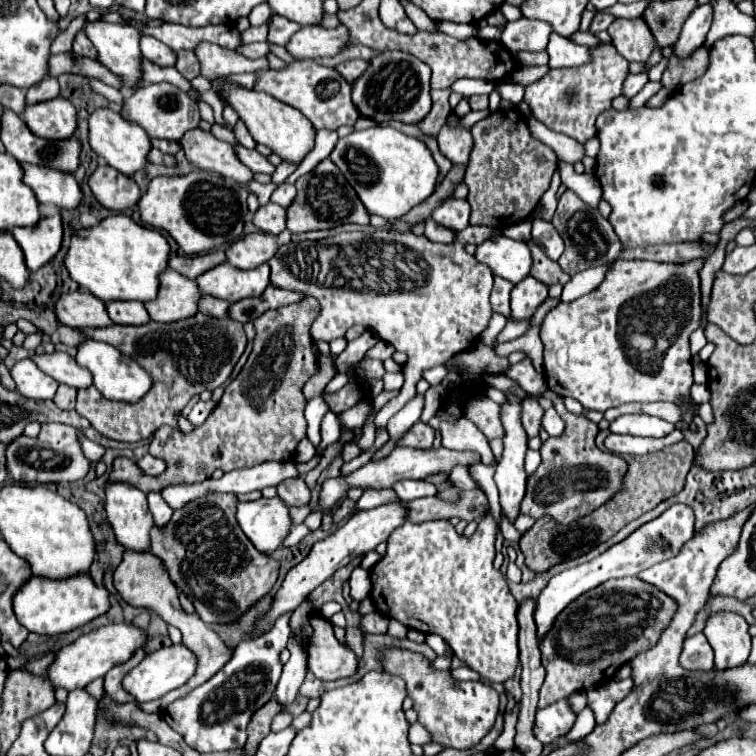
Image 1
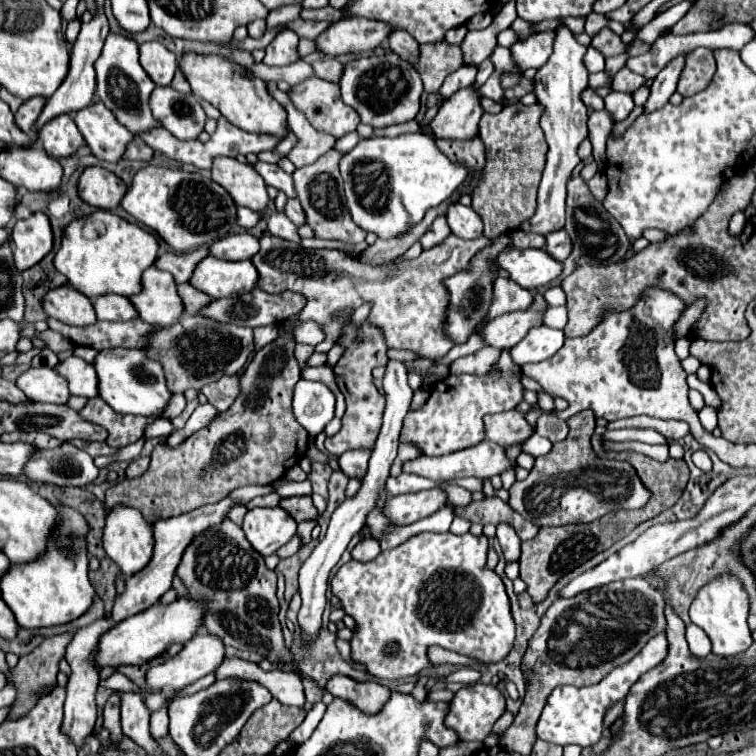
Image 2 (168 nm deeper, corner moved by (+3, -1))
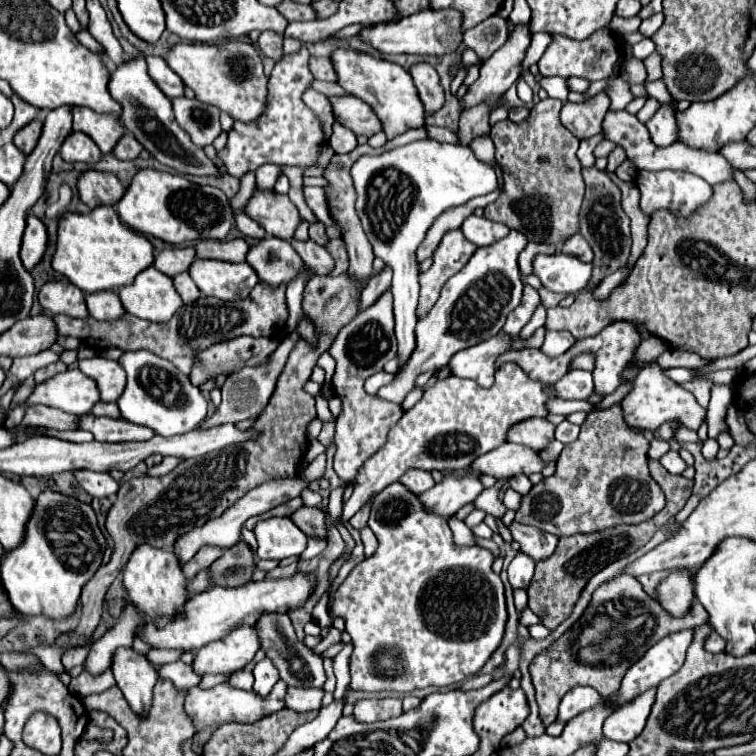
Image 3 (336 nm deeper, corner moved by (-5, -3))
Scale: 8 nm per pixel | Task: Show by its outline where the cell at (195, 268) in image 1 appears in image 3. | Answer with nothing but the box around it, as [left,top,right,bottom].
[155,247,195,277]

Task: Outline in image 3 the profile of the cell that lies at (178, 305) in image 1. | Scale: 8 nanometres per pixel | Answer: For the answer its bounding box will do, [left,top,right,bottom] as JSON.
[117,265,183,323]

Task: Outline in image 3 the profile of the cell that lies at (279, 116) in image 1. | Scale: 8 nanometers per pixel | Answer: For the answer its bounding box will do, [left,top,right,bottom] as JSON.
[165,39,267,121]

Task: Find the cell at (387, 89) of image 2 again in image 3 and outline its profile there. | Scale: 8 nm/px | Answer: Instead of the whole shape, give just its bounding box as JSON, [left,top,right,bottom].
[331,49,425,139]

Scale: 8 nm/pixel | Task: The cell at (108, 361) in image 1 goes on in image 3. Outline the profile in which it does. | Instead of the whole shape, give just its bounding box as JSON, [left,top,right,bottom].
[117,351,207,437]

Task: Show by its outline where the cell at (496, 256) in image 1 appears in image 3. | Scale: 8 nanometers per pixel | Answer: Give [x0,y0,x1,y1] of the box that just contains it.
[533,253,593,295]

